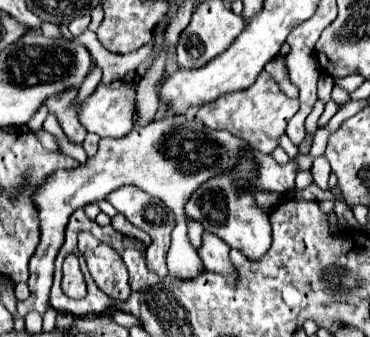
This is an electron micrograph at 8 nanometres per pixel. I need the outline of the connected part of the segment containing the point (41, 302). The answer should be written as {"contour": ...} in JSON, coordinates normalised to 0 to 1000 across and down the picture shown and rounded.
{"contour":[[[449,344],[438,356],[416,356],[389,380],[368,380],[368,392],[351,392],[335,409],[276,409],[259,463],[238,469],[227,487],[216,487],[200,504],[151,504],[114,546],[81,552],[81,593],[108,635],[114,712],[103,742],[81,766],[81,831],[76,831],[81,884],[65,896],[43,896],[49,932],[65,944],[86,920],[119,932],[124,920],[141,914],[135,849],[146,813],[146,766],[173,718],[168,694],[184,665],[184,647],[195,641],[200,623],[227,617],[249,599],[270,599],[292,588],[297,570],[330,552],[368,552],[395,576],[432,588],[454,617],[465,617],[476,671],[465,685],[465,730],[454,742],[454,813],[481,831],[535,825],[551,801],[551,783],[535,748],[508,718],[497,605],[546,540],[557,540],[562,528],[595,510],[622,504],[659,439],[670,439],[692,463],[692,481],[703,493],[697,522],[681,540],[686,558],[735,564],[735,570],[789,564],[805,510],[800,469],[789,469],[768,493],[751,493],[730,463],[681,445],[665,421],[627,404],[622,392],[568,386],[530,356],[508,356],[503,344]]]}

